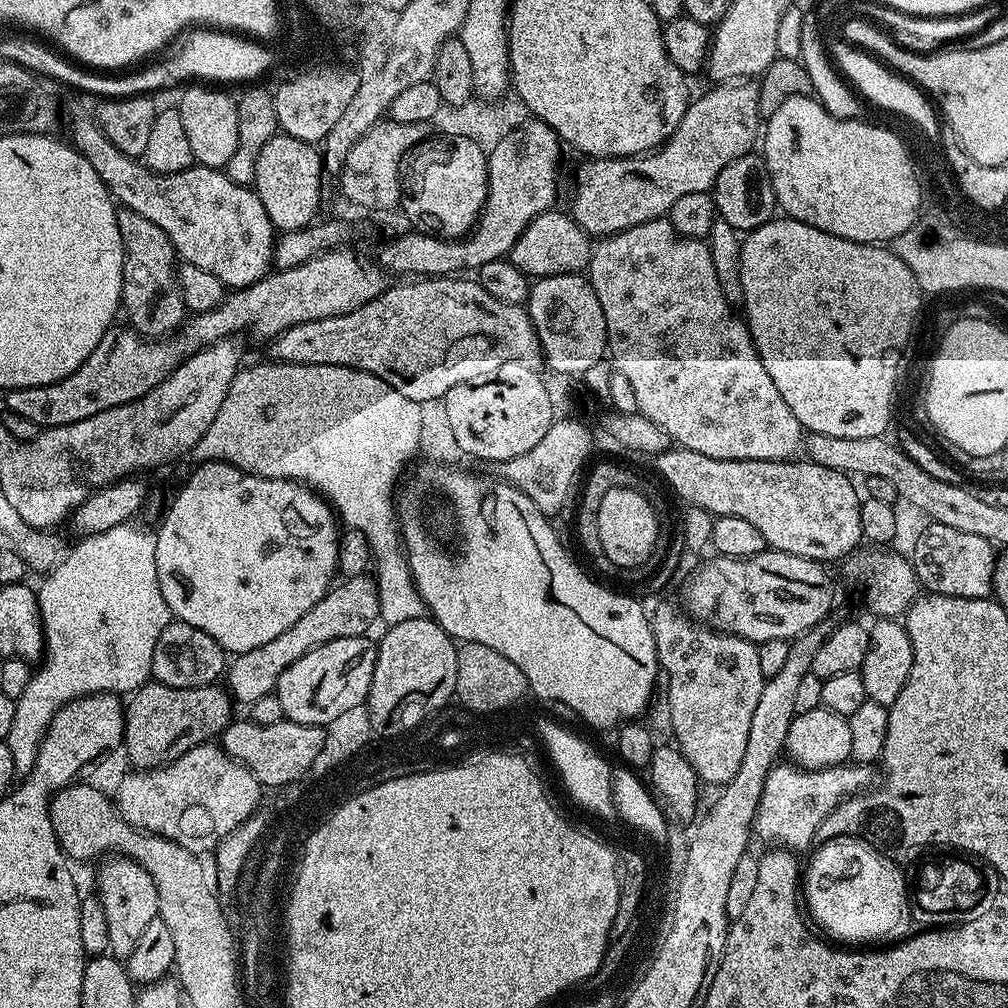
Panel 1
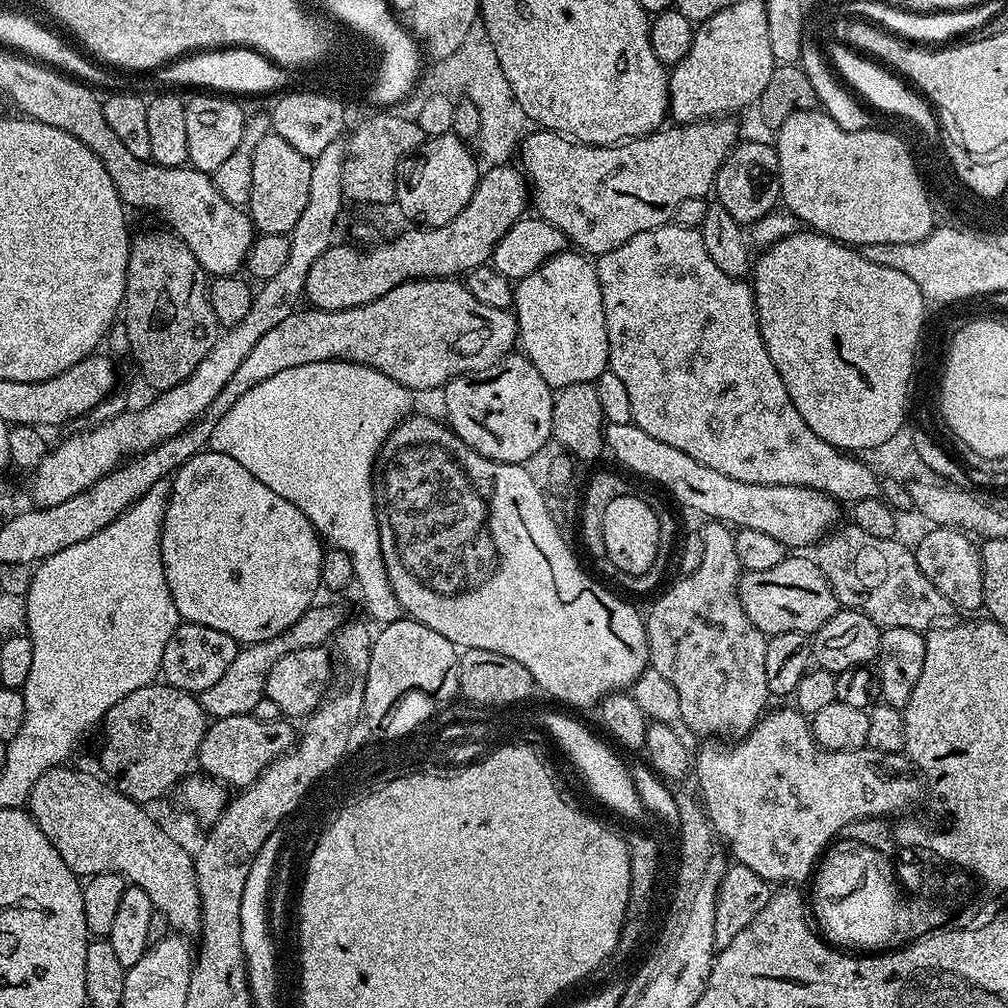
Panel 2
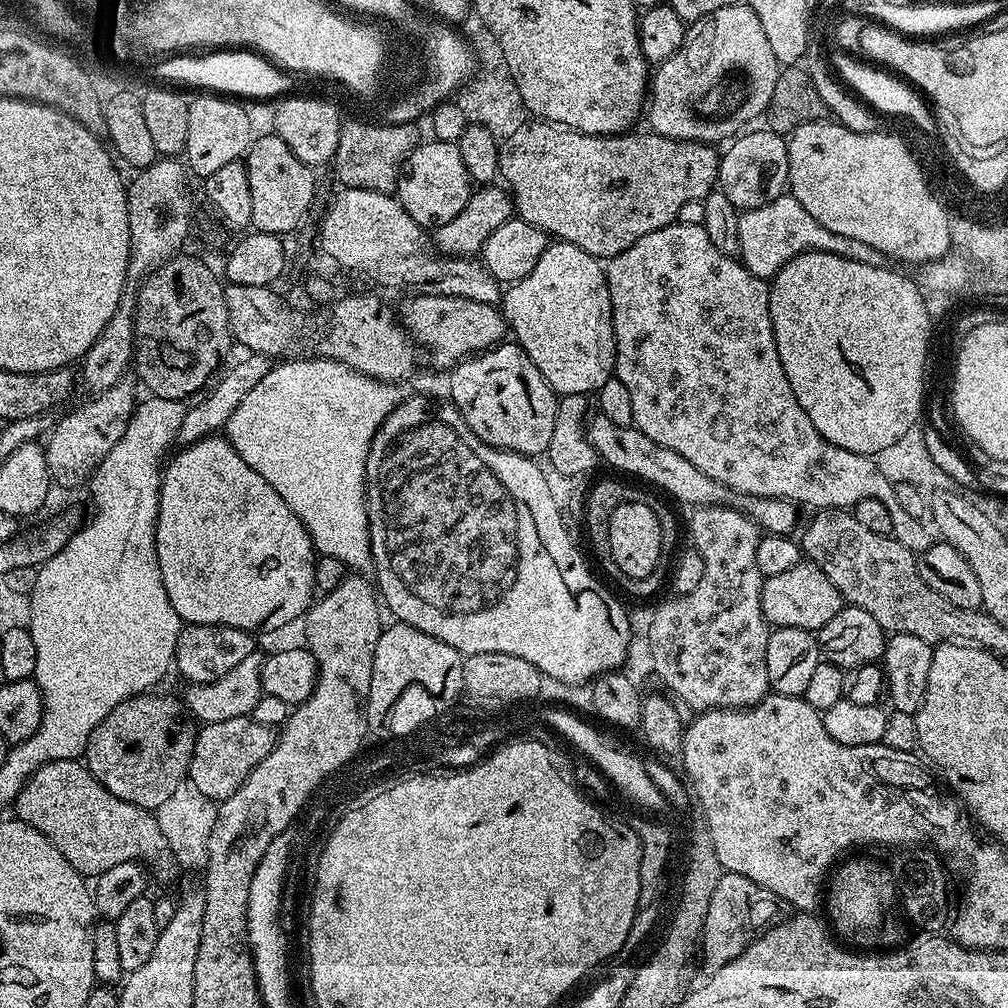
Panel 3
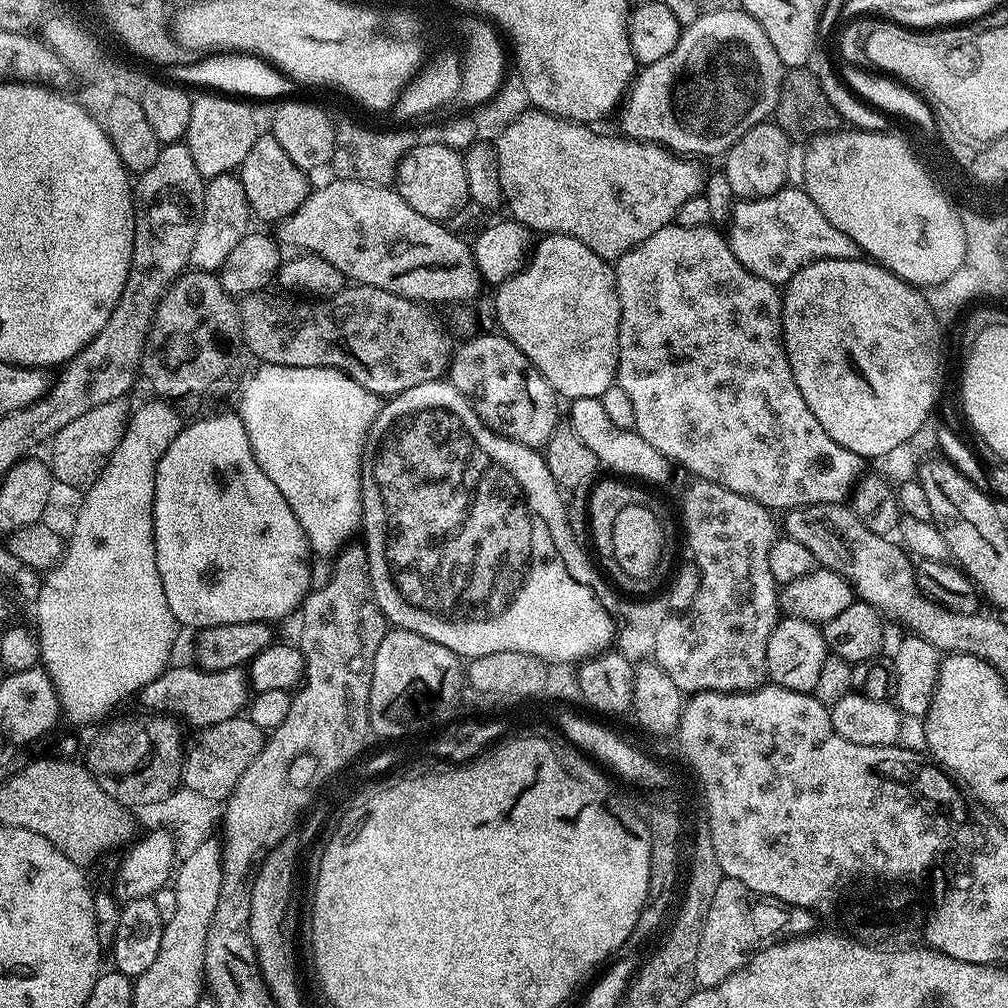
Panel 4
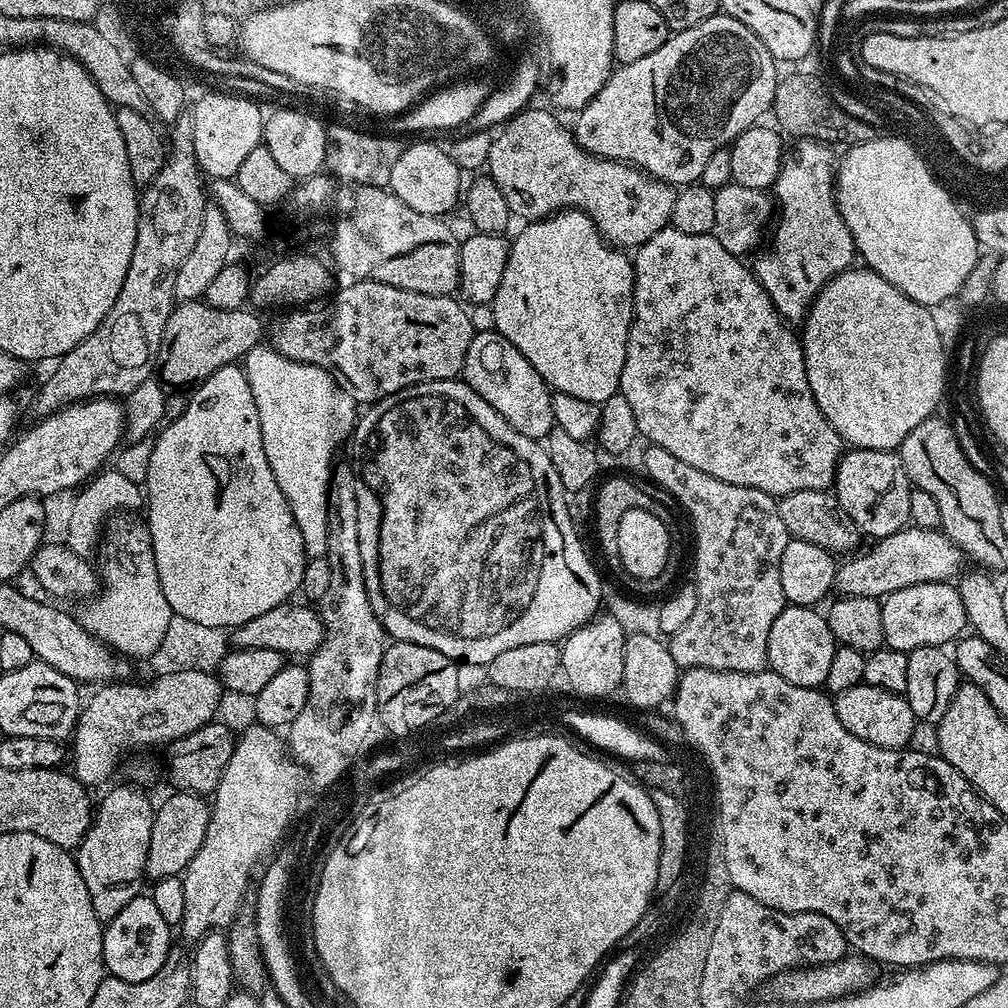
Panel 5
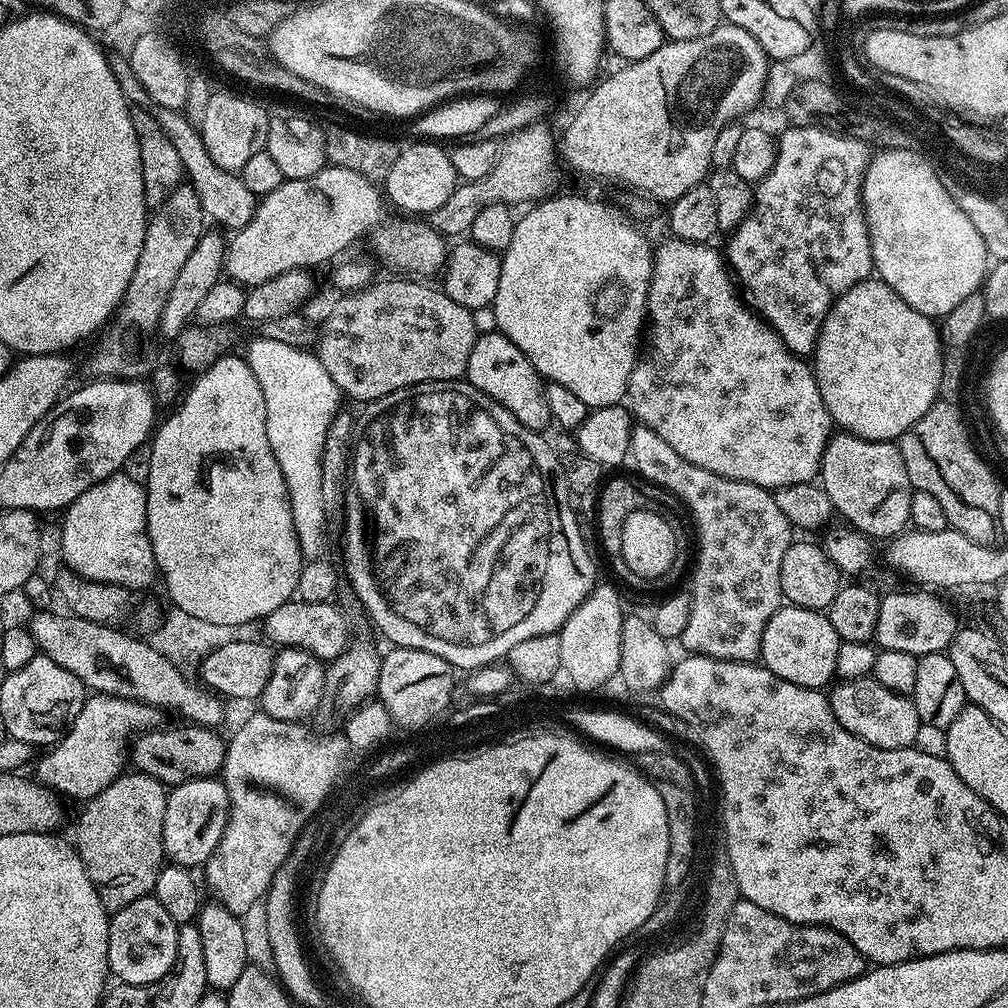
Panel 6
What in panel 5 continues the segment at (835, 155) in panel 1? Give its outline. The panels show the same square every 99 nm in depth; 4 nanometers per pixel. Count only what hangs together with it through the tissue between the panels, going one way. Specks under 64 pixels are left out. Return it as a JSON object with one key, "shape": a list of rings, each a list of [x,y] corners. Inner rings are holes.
{"shape":[[[877,138],[867,140],[861,144],[851,145],[845,152],[848,153],[841,160],[839,157],[836,169],[836,205],[854,238],[859,259],[867,267],[871,268],[873,272],[878,273],[882,278],[886,278],[886,282],[898,286],[898,290],[902,290],[902,294],[914,298],[914,302],[933,306],[942,303],[944,300],[953,299],[963,289],[968,275],[978,267],[979,260],[976,259],[979,258],[980,254],[982,255],[982,248],[977,243],[976,231],[973,228],[971,219],[965,214],[956,213],[954,201],[948,200],[948,195],[945,192],[940,192],[939,186],[932,184],[932,180],[927,176],[927,172],[925,171],[925,163],[916,160],[916,155],[906,145],[895,144],[891,138],[885,138],[885,140]]]}

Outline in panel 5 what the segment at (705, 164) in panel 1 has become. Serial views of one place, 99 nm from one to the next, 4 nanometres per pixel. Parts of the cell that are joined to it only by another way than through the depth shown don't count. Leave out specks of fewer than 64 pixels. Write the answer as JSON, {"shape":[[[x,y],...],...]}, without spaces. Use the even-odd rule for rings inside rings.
{"shape":[[[528,106],[517,113],[493,135],[490,158],[486,165],[487,175],[502,190],[510,206],[512,216],[525,216],[525,221],[543,220],[561,210],[577,208],[594,222],[601,237],[621,250],[635,250],[645,244],[654,234],[669,227],[677,189],[673,185],[656,180],[647,172],[624,164],[621,160],[605,160],[587,152],[571,131],[568,132],[544,108]]]}

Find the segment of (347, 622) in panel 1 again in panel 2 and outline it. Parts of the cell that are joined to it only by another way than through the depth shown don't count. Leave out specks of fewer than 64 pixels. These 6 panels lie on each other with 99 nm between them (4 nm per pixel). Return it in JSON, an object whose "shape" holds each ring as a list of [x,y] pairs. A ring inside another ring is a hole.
{"shape":[[[313,603],[311,608],[304,611],[302,618],[298,618],[298,622],[294,622],[294,626],[290,626],[282,634],[266,642],[241,647],[237,651],[234,662],[230,662],[230,666],[226,669],[226,674],[222,674],[222,678],[218,678],[218,682],[214,682],[210,690],[199,693],[198,699],[205,713],[212,718],[251,714],[254,706],[258,706],[258,702],[265,699],[266,678],[270,674],[270,666],[274,666],[278,658],[286,658],[286,654],[303,648],[318,648],[327,645],[344,627],[346,615],[344,616],[344,608],[340,604],[320,603]]]}

